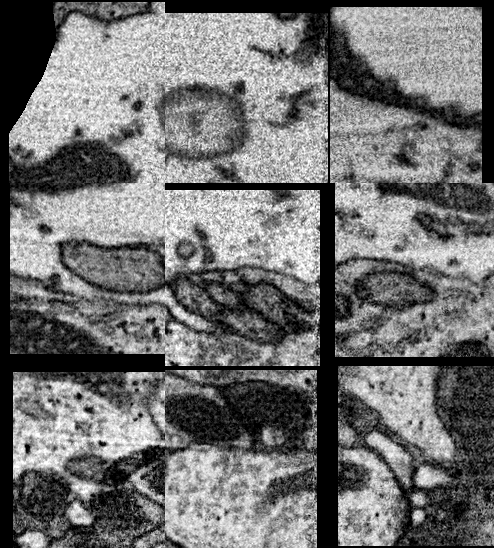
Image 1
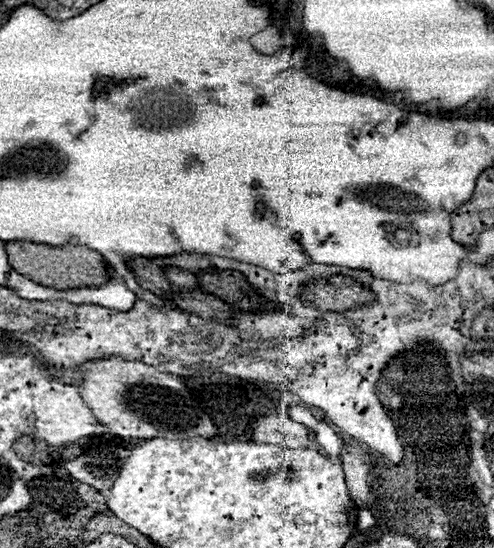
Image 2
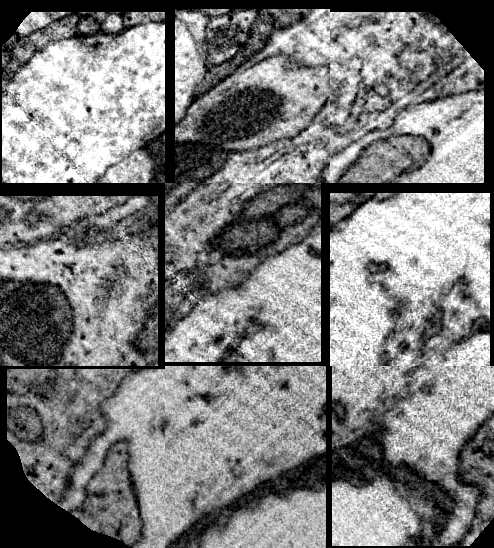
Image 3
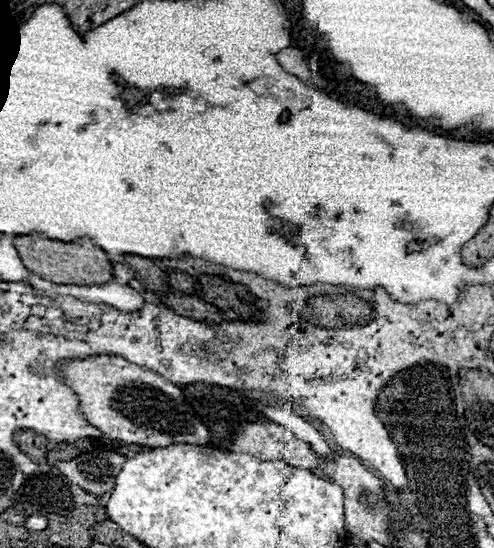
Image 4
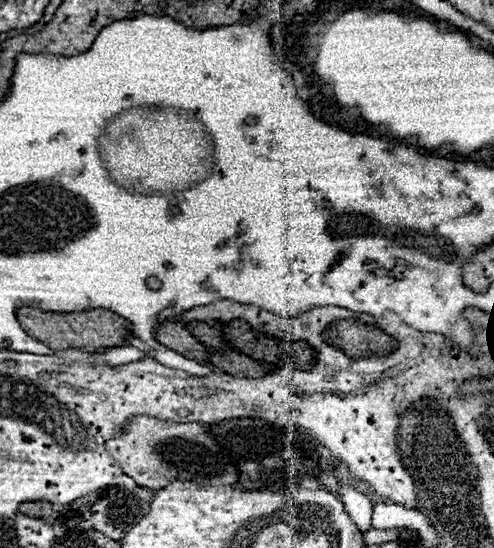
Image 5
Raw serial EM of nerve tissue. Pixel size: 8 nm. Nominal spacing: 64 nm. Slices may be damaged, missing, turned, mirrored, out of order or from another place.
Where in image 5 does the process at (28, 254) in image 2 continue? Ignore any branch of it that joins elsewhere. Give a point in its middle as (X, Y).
(99, 330)

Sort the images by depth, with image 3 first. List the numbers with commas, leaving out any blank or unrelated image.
3, 4, 2, 1, 5

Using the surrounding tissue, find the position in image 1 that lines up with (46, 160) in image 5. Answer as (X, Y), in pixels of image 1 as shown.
(98, 118)

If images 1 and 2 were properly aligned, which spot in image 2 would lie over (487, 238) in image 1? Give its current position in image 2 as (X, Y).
(442, 248)

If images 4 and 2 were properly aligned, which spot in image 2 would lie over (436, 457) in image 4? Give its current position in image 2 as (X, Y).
(435, 429)

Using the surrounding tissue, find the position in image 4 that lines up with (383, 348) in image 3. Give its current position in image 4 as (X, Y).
(196, 128)

